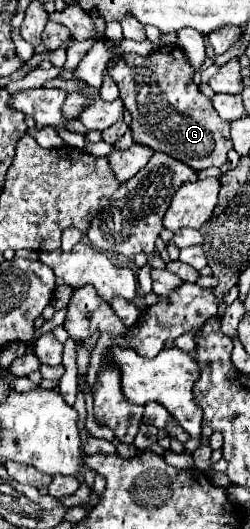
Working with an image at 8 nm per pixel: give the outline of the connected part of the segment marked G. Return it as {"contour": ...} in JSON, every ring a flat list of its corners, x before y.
{"contour":[[166,45,148,57,124,53,122,59,124,61,112,65,110,75,132,117,130,131,134,143,166,153,194,171,222,167,226,163,226,153,232,149,230,123,218,117,212,101,202,95,198,85,192,81,194,71,184,51,178,45]]}

